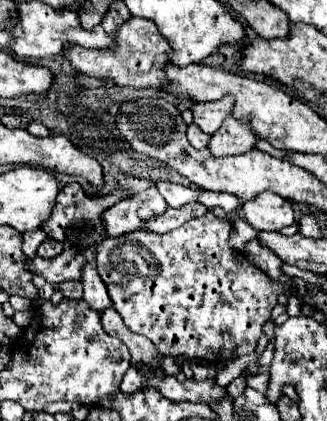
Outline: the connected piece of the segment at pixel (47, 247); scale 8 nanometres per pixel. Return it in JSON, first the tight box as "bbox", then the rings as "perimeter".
{"bbox":[37,239,63,259],"perimeter":[[[47,239],[47,241],[43,241],[41,247],[37,249],[37,255],[43,257],[43,259],[53,259],[53,257],[61,255],[61,251],[63,251],[63,243],[53,241],[53,239]]]}

